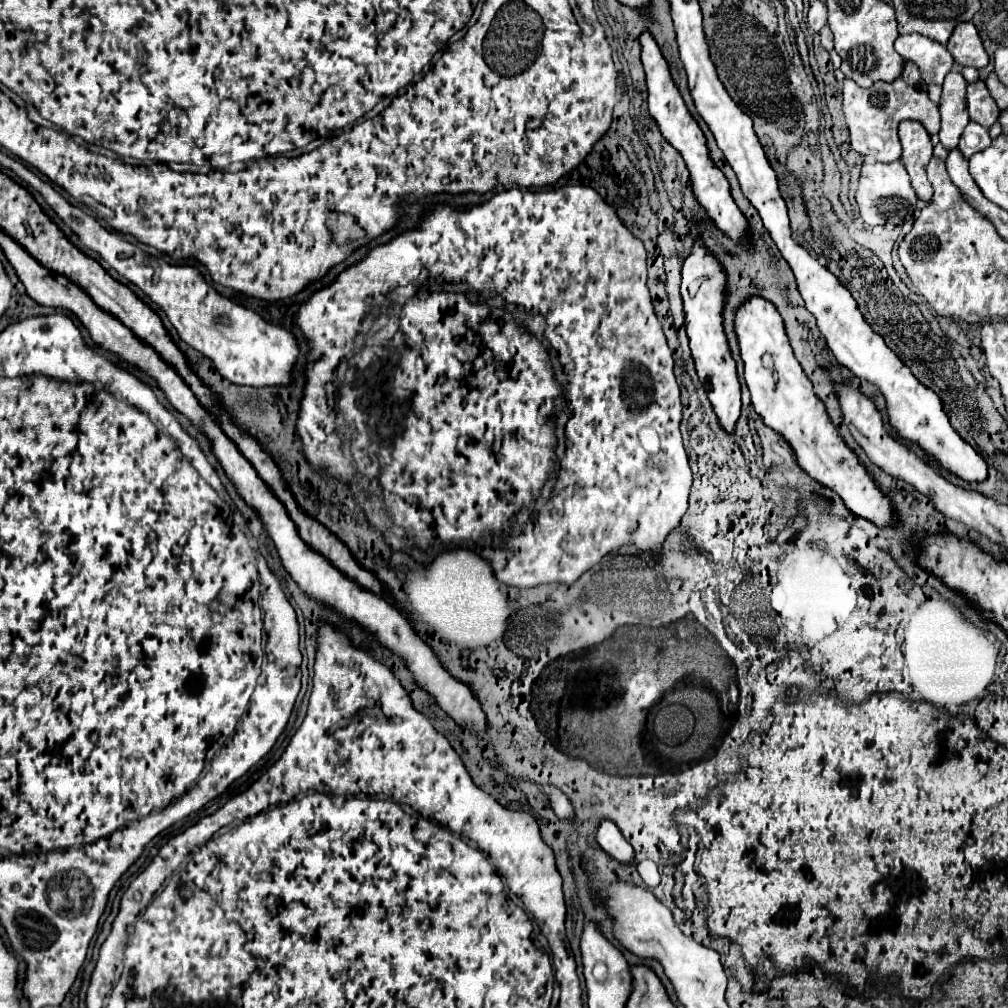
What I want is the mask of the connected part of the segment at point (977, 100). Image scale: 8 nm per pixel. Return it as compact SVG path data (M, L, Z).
M982 80L968 84L968 112L970 120L982 124L984 128L990 128L1000 114L1000 108L996 106L994 98L990 96L986 84Z

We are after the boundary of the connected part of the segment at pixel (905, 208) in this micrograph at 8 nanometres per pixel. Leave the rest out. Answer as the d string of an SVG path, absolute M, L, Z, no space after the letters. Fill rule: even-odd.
M900 160L888 162L888 164L886 162L866 162L862 166L856 202L860 208L860 216L870 226L878 226L878 224L886 224L886 222L902 224L906 218L910 218L914 214L918 196L910 184L908 172Z

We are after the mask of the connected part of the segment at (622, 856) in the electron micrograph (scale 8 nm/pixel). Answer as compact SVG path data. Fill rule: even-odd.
M604 820L600 826L598 826L598 844L612 856L616 858L618 862L632 862L634 860L634 850L632 846L622 838L620 830L616 828L614 822L610 820Z

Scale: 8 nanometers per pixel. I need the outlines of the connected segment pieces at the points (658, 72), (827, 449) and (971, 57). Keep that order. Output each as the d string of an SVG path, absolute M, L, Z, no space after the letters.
M648 30L642 32L640 36L640 44L642 44L642 64L646 70L646 84L648 84L648 108L652 118L658 122L662 136L682 154L688 170L690 170L690 178L692 178L692 186L694 186L694 196L698 198L698 202L702 204L702 208L710 214L710 218L716 222L716 226L730 236L734 242L744 242L748 232L748 222L744 218L744 214L738 210L736 202L732 200L730 194L730 184L726 180L726 176L720 172L720 168L712 166L710 154L708 154L708 146L706 146L706 138L698 126L698 122L690 116L688 108L684 106L684 100L670 76L668 64L660 52L660 48L656 46L654 38L650 36Z
M756 296L746 300L744 306L740 306L736 312L736 334L738 334L738 342L740 342L740 354L744 360L744 368L746 368L744 378L750 388L750 394L752 394L752 404L756 406L756 412L760 414L764 424L768 428L772 428L774 432L778 432L788 442L788 446L792 446L794 458L802 466L802 470L806 470L808 476L812 476L814 480L818 480L824 486L828 486L830 490L834 490L856 516L874 522L878 528L898 528L900 518L892 506L892 500L878 488L874 476L858 460L856 452L840 438L840 432L832 424L832 420L824 408L824 402L814 394L812 382L806 378L800 362L794 358L792 346L784 332L784 322L782 322L778 310L772 306L772 302L768 302L764 298L756 298Z
M962 22L960 26L956 26L946 48L960 66L974 66L980 70L990 60L982 46L980 34L972 22Z

